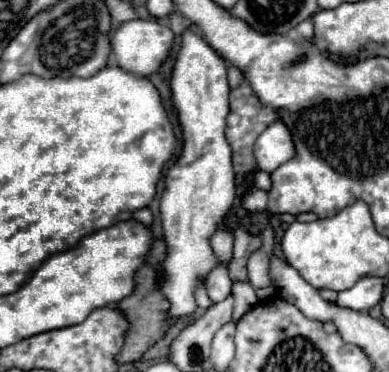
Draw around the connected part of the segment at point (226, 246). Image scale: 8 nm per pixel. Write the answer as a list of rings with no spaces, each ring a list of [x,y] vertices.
[[[215,231],[213,237],[209,239],[209,243],[211,243],[211,249],[215,251],[215,255],[223,263],[227,263],[231,253],[233,253],[233,235],[227,233],[227,231]]]

